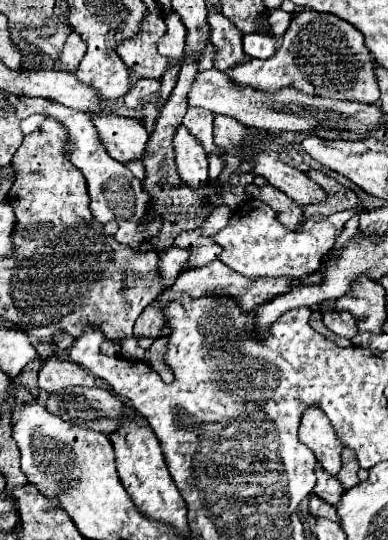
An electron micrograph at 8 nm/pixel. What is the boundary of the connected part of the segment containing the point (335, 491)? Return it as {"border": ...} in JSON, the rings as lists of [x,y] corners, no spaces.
{"border":[[[320,462],[316,464],[314,474],[316,474],[316,478],[318,478],[318,482],[316,482],[316,486],[314,486],[314,494],[320,496],[322,500],[326,500],[328,504],[336,506],[338,500],[340,500],[340,496],[342,496],[342,492],[344,492],[344,488],[342,488],[342,484],[338,482],[338,478],[330,476],[326,470],[320,470]]]}

